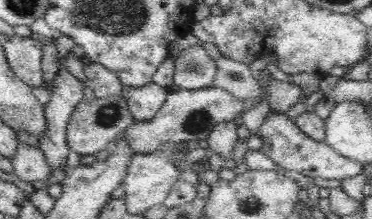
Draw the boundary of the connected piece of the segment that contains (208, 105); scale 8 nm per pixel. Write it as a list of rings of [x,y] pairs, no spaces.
[[[208,87],[198,90],[182,89],[170,92],[164,106],[156,113],[152,121],[133,122],[120,138],[126,138],[135,154],[149,154],[162,143],[176,143],[179,147],[186,141],[207,140],[210,131],[224,121],[236,121],[251,109],[245,101],[230,95],[226,89]]]

